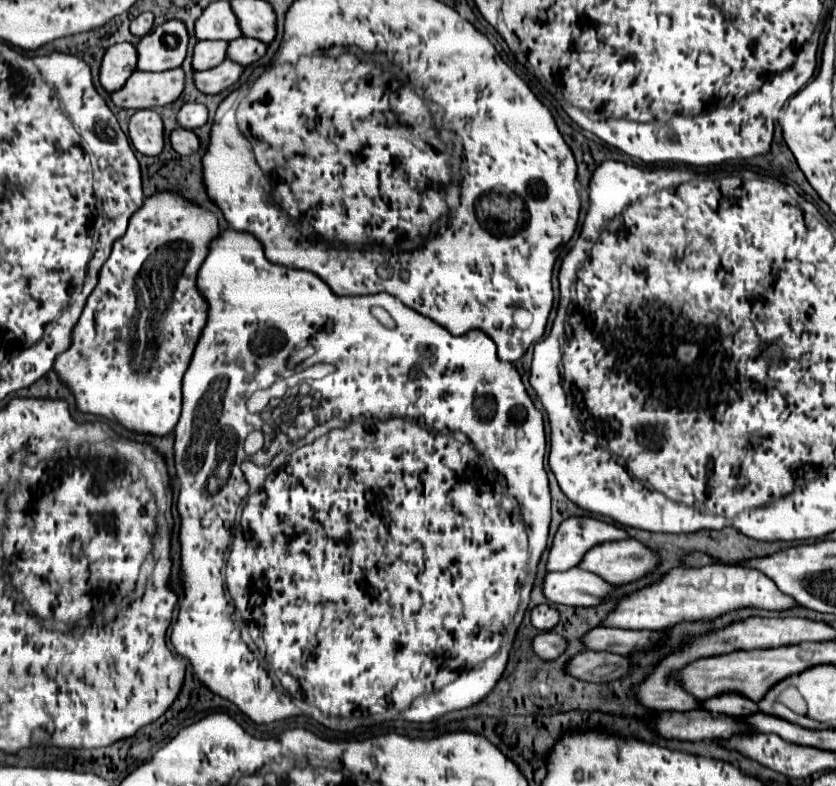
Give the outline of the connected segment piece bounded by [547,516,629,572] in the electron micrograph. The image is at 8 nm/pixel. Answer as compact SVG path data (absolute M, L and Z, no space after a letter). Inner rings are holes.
M591 516L567 518L565 522L561 522L555 534L555 542L551 546L549 560L547 560L547 570L549 572L571 570L581 564L583 556L595 544L627 540L627 538L629 534L615 524L607 524Z

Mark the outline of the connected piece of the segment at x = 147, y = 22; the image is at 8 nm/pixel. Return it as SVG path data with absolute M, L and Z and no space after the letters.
M143 12L131 22L131 34L139 36L139 38L149 34L151 28L153 28L153 14L151 12Z

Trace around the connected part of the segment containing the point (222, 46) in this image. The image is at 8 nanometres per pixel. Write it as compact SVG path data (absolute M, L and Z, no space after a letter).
M203 40L197 42L193 50L193 68L209 70L219 66L227 58L227 42L225 40Z

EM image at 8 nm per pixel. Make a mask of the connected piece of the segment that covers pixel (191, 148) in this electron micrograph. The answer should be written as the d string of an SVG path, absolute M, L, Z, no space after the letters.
M177 128L177 130L171 132L171 146L179 154L195 154L199 150L201 142L199 142L199 136L193 130Z

